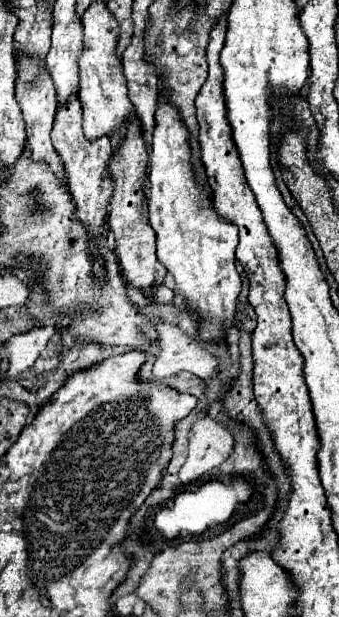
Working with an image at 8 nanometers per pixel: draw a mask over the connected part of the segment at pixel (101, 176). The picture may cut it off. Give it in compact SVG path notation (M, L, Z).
M77 94L69 96L65 104L57 106L51 140L65 164L69 190L77 202L77 216L81 216L81 222L85 224L85 228L89 228L91 236L101 234L105 218L107 218L107 204L113 192L113 180L109 174L109 160L113 156L113 148L107 136L101 136L97 140L85 138L83 128L81 128L81 102Z

